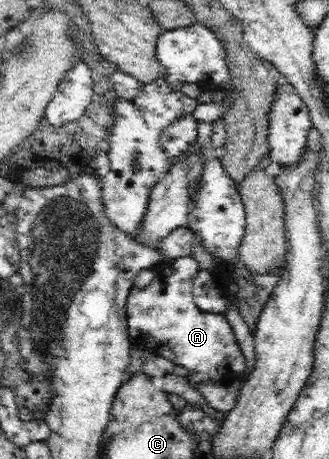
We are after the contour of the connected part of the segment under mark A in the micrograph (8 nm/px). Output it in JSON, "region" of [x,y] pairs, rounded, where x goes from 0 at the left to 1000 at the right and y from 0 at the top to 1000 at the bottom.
{"region":[[[556,558],[535,564],[505,564],[471,580],[468,610],[444,627],[404,623],[386,645],[383,684],[386,710],[398,752],[426,752],[459,767],[498,776],[529,793],[571,804],[565,830],[596,845],[608,832],[675,830],[693,810],[742,815],[748,782],[733,769],[729,754],[711,739],[708,715],[678,682],[623,680],[602,671],[584,645],[584,619],[599,606],[605,575],[581,558]]]}

